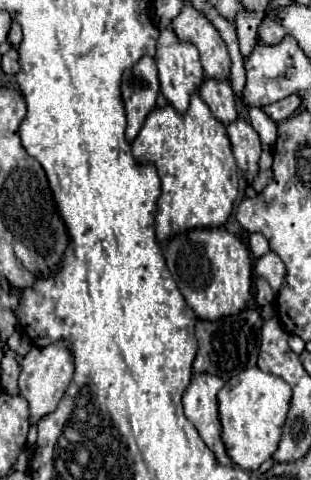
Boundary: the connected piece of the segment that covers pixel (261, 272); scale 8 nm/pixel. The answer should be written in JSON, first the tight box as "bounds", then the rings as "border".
{"bounds":[255,252,285,292],"border":[[[267,252],[255,262],[255,274],[265,278],[271,284],[271,288],[277,292],[283,286],[283,276],[285,276],[283,260],[275,252]]]}

